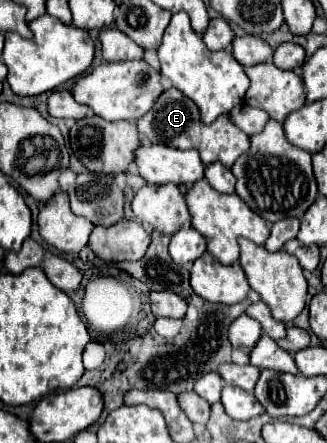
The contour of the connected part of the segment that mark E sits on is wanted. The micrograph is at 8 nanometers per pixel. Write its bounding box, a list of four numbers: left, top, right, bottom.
[138,87,248,167]

